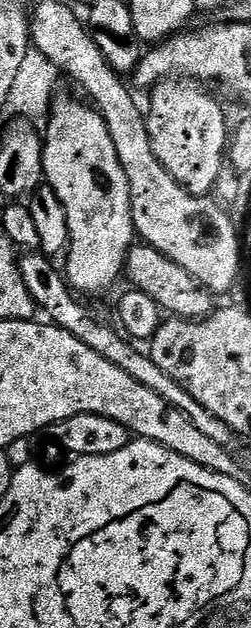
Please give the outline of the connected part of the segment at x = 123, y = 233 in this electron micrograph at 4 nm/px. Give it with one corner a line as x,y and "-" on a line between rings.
89,103
86,104
74,104
71,108
58,108
55,110
54,117
51,118
50,125
46,128
46,136
44,135
44,147
42,149
43,170
45,172
45,183
56,194
56,198
60,198
68,218
68,230
70,231
71,239
68,245
70,261
67,262
66,268
64,267
64,276
68,281
69,287
74,290
79,288
82,292
106,292
118,279
123,279
126,261
130,255
131,247
135,243
136,233
134,230
134,219
130,213
130,183
126,177
124,166
116,154
116,146
112,142
112,134
106,125
106,119
102,117
97,107
91,106

